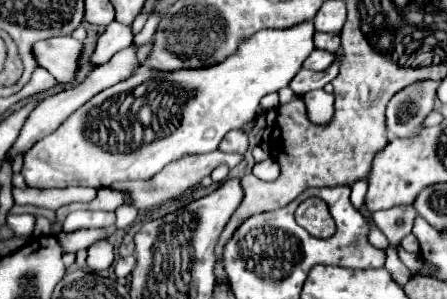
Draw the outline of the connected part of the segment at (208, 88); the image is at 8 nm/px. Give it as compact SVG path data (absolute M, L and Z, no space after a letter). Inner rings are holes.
M302 21L288 29L262 29L248 41L242 41L238 53L220 65L172 73L142 69L130 79L100 91L76 109L76 113L72 113L52 135L38 141L24 155L22 175L28 187L50 189L88 185L102 189L114 181L150 179L156 171L186 153L216 151L228 131L240 129L256 115L264 95L288 87L304 59L314 51L314 33L314 21ZM138 85L148 85L146 97L156 99L156 105L152 107L154 121L150 125L154 137L140 147L132 147L124 133L118 137L118 131L114 131L110 121L118 121L112 113L112 103L120 103L124 95L132 93Z

